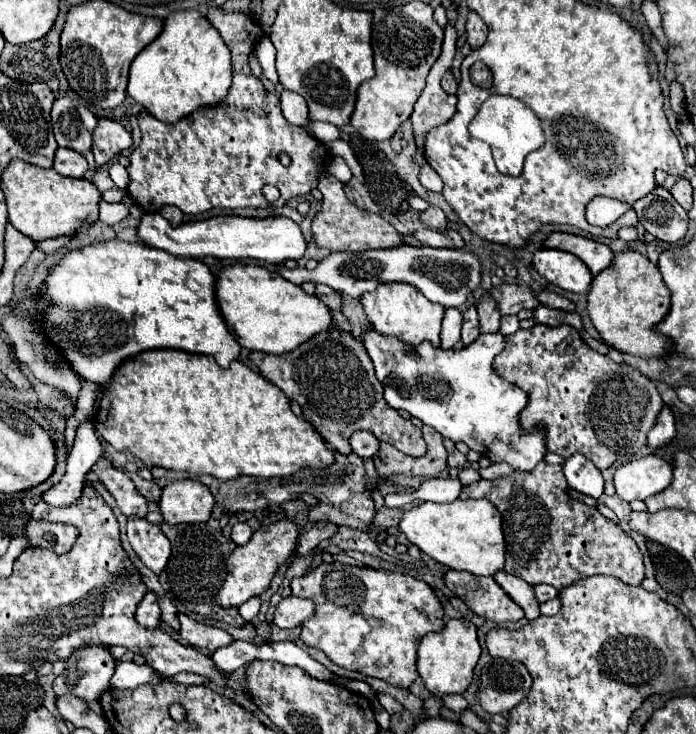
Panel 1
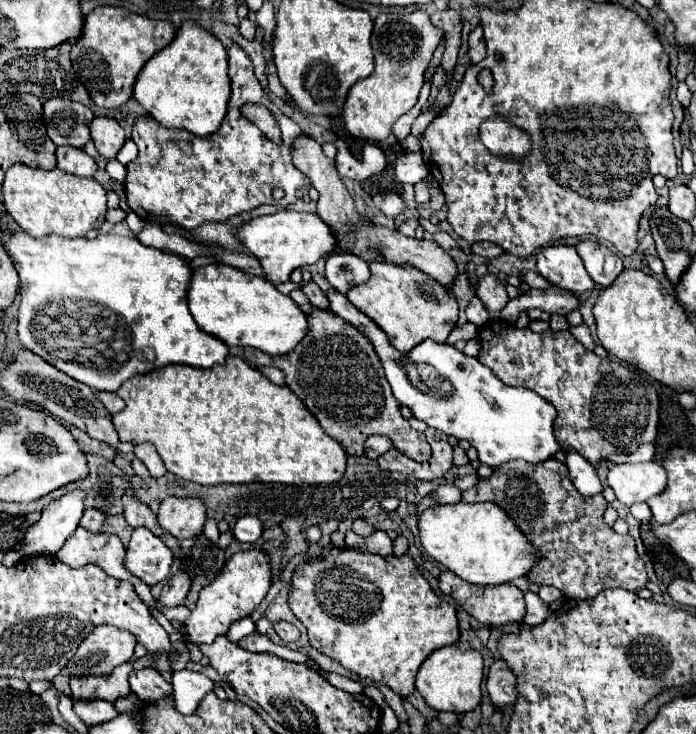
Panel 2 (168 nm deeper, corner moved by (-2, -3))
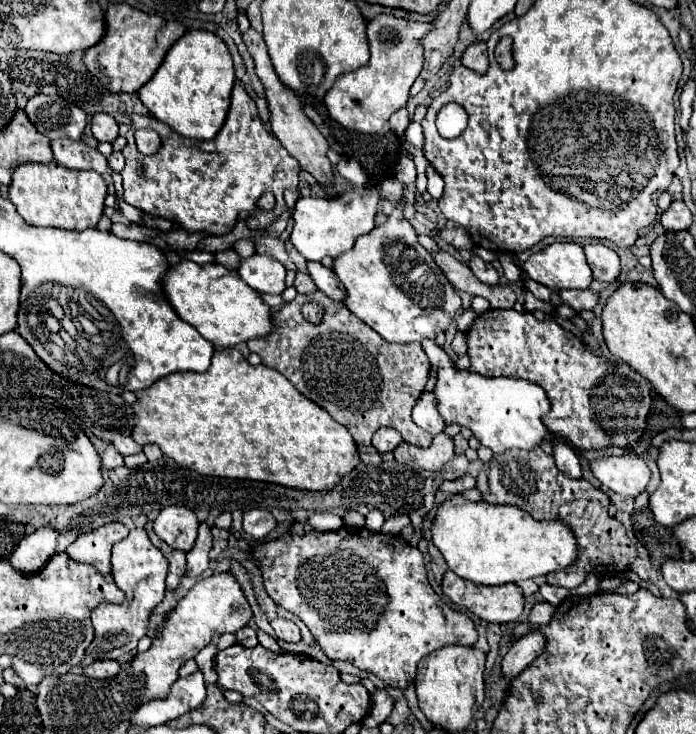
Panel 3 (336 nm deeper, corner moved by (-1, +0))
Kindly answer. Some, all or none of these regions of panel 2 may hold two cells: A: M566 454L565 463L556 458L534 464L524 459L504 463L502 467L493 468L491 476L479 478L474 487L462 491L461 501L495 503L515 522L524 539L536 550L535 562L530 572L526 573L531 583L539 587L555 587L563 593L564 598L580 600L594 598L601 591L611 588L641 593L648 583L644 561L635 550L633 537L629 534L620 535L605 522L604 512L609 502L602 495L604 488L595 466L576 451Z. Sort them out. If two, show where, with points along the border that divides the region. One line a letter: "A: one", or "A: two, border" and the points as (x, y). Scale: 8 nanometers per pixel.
A: two, border (565, 463), (572, 485), (581, 494), (584, 496), (601, 494)

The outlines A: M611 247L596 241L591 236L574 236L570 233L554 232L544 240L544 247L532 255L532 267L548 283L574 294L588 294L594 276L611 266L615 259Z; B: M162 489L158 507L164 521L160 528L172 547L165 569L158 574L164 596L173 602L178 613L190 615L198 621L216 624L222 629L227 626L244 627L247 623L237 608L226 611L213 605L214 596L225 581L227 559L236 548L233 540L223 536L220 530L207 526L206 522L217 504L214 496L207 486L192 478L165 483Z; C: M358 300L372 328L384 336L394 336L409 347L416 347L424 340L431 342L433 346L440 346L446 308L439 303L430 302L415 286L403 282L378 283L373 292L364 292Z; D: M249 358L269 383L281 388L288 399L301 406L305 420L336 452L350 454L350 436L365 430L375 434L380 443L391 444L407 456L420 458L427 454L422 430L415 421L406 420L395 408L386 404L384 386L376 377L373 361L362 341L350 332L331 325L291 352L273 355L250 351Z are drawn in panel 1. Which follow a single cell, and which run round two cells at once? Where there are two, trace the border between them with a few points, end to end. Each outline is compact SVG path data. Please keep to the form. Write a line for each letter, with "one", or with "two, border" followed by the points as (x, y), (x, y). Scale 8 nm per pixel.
A: two, border (544, 247), (563, 249), (573, 253), (580, 259), (593, 277)
B: two, border (163, 522), (169, 524), (205, 523)
C: one
D: one

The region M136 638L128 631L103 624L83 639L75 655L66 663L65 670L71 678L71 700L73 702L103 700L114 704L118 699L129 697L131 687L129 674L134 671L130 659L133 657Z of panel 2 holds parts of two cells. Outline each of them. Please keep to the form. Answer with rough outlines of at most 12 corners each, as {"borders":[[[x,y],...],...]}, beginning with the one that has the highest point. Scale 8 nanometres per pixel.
{"borders":[[[103,624],[66,663],[70,678],[108,676],[136,638]],[[130,661],[108,676],[71,678],[73,702],[129,697]]]}

